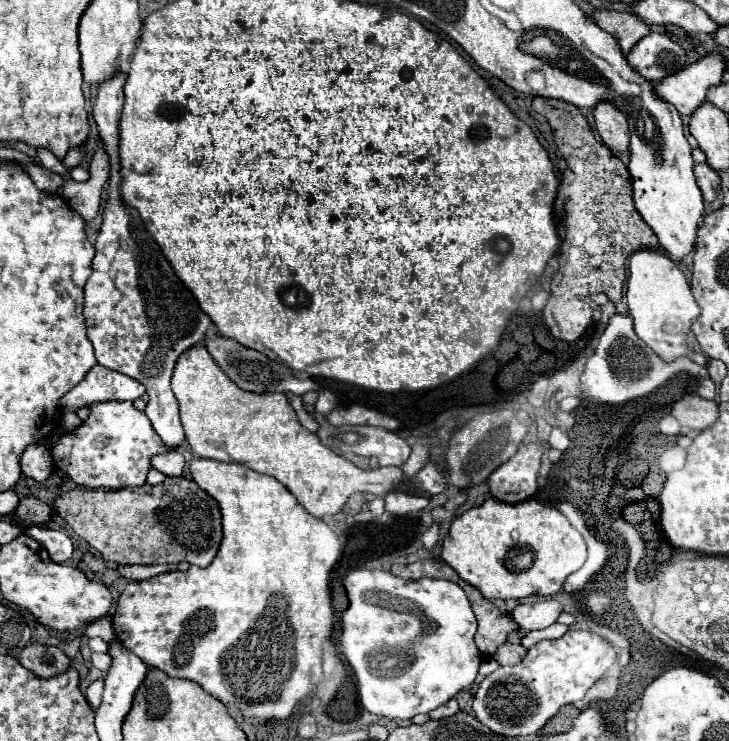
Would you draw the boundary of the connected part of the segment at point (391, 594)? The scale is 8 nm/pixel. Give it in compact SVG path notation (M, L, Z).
M352 570L346 578L344 578L344 586L350 598L350 606L346 608L346 612L342 614L342 632L340 632L340 650L346 656L346 662L350 664L352 672L356 674L358 680L358 696L362 706L380 717L397 718L400 720L411 720L416 714L429 714L434 708L446 704L450 698L454 698L460 690L468 688L476 676L478 676L478 668L482 664L482 652L476 648L474 644L474 632L476 632L476 618L474 612L470 608L470 602L464 594L464 590L450 580L432 580L432 578L420 578L420 580L404 580L404 578L396 578L394 574L386 572L386 570Z

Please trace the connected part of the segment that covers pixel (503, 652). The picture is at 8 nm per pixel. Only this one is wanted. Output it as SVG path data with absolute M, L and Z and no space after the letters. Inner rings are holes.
M504 642L494 654L492 658L502 664L502 666L512 666L512 664L518 664L526 654L526 648L522 644L510 644L510 642Z

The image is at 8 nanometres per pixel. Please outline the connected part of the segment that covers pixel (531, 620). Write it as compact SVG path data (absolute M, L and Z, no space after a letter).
M544 600L536 604L518 604L512 612L512 618L524 630L540 630L554 624L560 612L562 612L562 606L558 602Z

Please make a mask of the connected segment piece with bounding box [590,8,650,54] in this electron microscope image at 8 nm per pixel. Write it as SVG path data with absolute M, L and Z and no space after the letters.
M600 8L590 14L590 20L596 22L602 30L618 38L620 50L624 54L630 52L630 48L642 40L646 34L650 34L650 26L646 26L642 20L638 20L630 12L616 12L614 8Z

